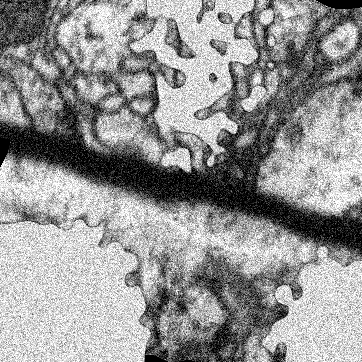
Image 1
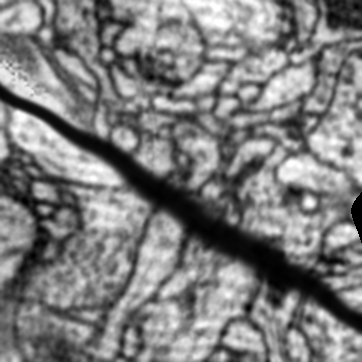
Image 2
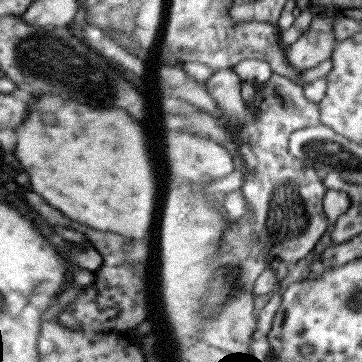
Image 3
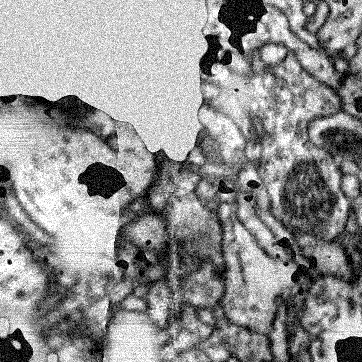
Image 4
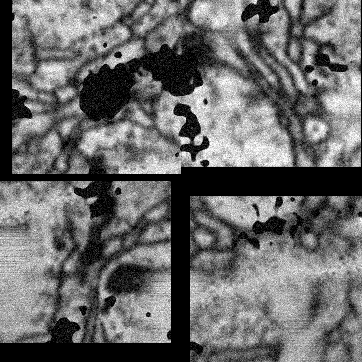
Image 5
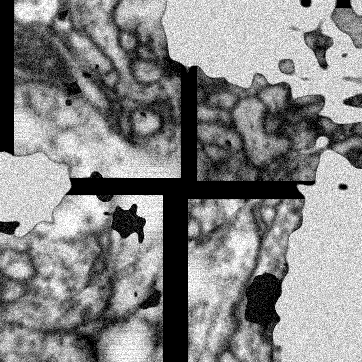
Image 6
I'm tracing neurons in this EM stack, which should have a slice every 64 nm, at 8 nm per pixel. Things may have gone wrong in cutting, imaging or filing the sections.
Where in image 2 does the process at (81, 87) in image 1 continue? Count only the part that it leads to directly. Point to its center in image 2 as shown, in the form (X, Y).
(258, 69)

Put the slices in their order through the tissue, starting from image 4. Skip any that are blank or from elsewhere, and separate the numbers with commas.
4, 3, 6, 2, 5, 1

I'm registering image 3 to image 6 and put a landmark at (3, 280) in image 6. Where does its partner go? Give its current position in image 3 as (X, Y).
(62, 267)

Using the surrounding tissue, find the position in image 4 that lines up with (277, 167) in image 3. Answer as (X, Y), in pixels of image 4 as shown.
(292, 155)

